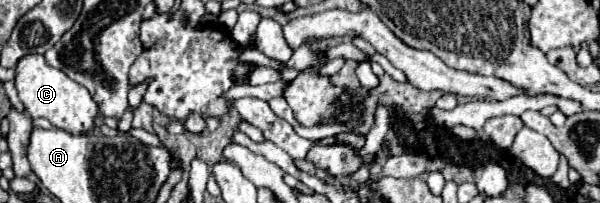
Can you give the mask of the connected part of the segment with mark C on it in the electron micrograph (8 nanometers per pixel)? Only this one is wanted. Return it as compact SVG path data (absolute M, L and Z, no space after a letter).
M26 55L16 65L16 89L20 95L20 101L24 103L26 113L32 119L44 117L54 127L64 129L72 135L86 135L96 131L96 117L100 115L100 105L92 99L88 89L84 89L80 83L72 81L64 71L46 65L42 55Z

